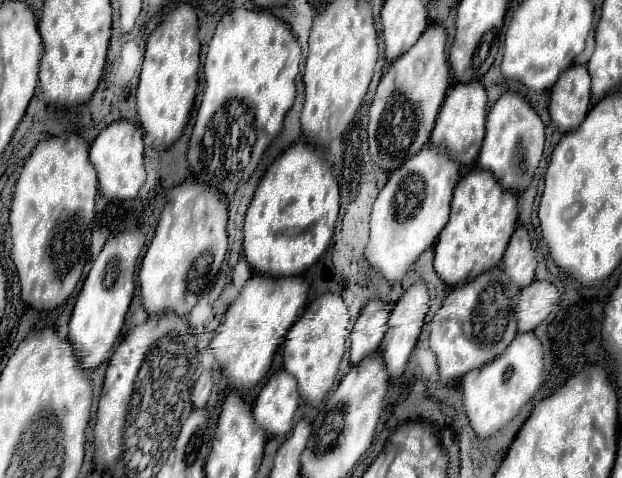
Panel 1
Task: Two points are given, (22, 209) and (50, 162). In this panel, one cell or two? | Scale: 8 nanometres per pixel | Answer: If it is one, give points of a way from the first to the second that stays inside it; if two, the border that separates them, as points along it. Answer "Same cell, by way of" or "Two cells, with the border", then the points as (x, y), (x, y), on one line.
Same cell, by way of (28, 177)

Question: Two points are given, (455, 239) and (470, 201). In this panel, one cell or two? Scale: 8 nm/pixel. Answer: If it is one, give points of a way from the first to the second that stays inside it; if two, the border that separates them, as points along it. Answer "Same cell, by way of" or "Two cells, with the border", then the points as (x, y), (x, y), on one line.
Same cell, by way of (460, 220)

